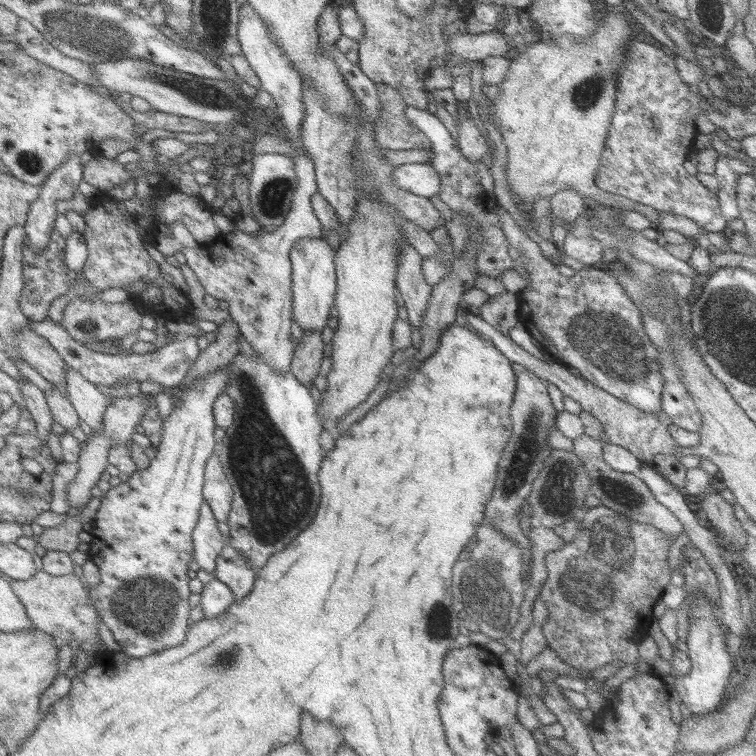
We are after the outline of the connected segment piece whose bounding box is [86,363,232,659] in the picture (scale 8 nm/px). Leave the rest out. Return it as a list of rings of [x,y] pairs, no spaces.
[[[230,363],[224,364],[220,370],[216,370],[214,374],[208,374],[206,378],[198,378],[192,386],[188,386],[181,400],[173,406],[170,414],[162,418],[162,440],[160,444],[154,448],[155,456],[151,459],[150,464],[146,469],[137,469],[137,472],[128,477],[128,481],[120,483],[118,486],[111,487],[108,491],[104,492],[100,508],[96,512],[92,520],[92,525],[86,538],[88,539],[89,548],[87,555],[89,560],[92,560],[99,569],[100,583],[89,587],[89,598],[99,615],[102,622],[108,627],[108,630],[114,635],[114,640],[120,646],[120,652],[128,658],[145,658],[151,656],[159,651],[179,646],[184,642],[186,634],[190,628],[189,614],[190,604],[188,602],[190,593],[188,564],[193,560],[193,542],[192,531],[198,522],[199,510],[204,504],[205,500],[202,496],[203,482],[204,482],[204,469],[210,455],[216,452],[218,444],[214,441],[214,430],[216,422],[214,422],[214,415],[212,414],[212,406],[220,394],[223,394],[226,385],[228,385],[228,373],[230,372]]]

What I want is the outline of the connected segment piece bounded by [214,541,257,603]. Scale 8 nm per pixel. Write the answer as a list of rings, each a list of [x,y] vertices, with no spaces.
[[[225,542],[216,562],[214,576],[220,582],[226,583],[233,595],[233,603],[246,599],[253,590],[256,570],[248,564],[246,556],[232,548],[230,542]]]

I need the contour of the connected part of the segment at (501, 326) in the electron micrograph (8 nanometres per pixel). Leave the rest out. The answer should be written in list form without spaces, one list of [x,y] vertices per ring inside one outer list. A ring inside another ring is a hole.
[[[504,291],[495,297],[489,297],[486,303],[474,311],[480,314],[480,318],[491,324],[504,336],[519,321],[519,298],[517,293]]]

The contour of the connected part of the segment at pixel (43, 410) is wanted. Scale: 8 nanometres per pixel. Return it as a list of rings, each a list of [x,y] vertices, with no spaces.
[[[26,377],[18,381],[20,393],[22,393],[25,409],[30,412],[32,420],[36,422],[36,434],[42,444],[47,444],[48,434],[50,434],[53,417],[49,410],[45,392],[40,390],[34,383]]]

